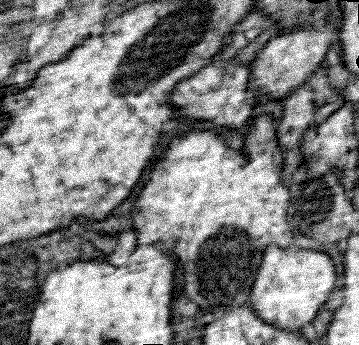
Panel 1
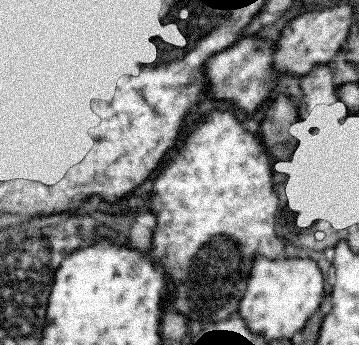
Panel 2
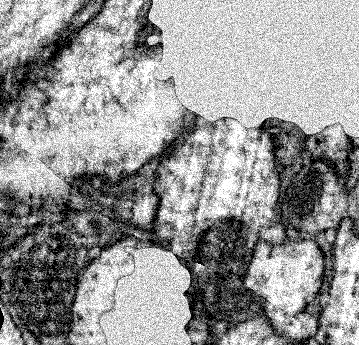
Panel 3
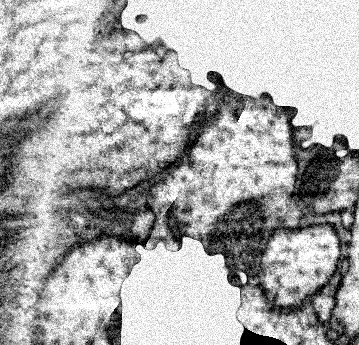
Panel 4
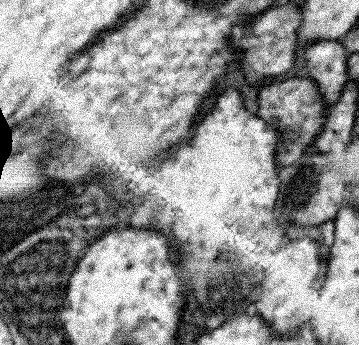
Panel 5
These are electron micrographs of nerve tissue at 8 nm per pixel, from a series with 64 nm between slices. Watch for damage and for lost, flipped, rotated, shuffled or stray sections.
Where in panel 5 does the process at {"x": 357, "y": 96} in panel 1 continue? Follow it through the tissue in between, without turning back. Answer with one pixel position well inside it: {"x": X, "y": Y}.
{"x": 358, "y": 69}

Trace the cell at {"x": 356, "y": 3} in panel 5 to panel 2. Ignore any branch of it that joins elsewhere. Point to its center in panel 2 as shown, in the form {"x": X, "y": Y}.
{"x": 312, "y": 40}

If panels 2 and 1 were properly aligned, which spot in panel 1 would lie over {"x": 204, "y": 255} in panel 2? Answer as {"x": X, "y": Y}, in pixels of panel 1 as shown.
{"x": 218, "y": 242}

